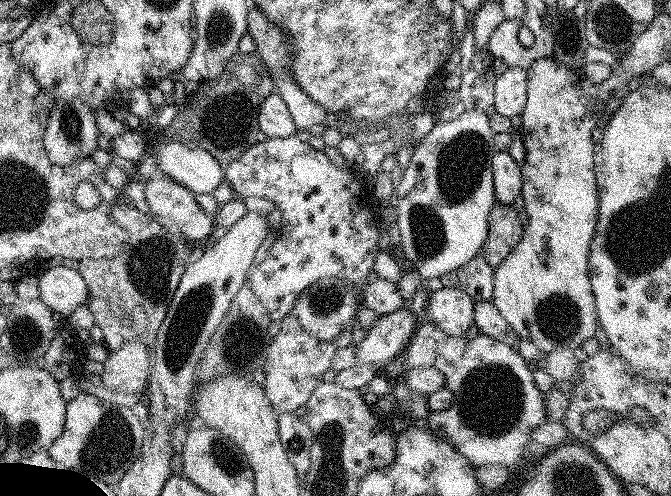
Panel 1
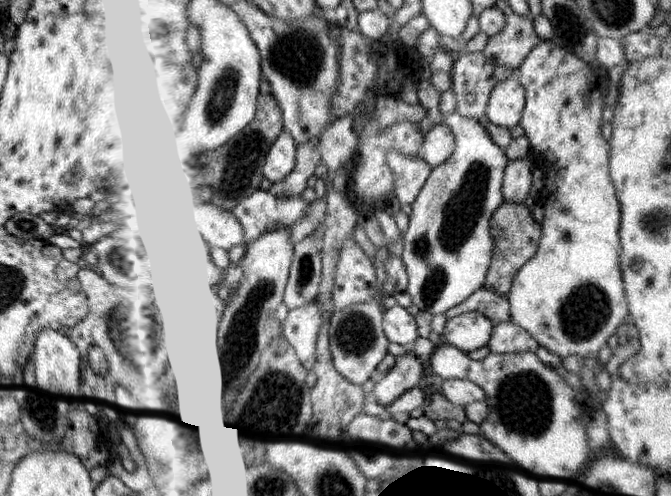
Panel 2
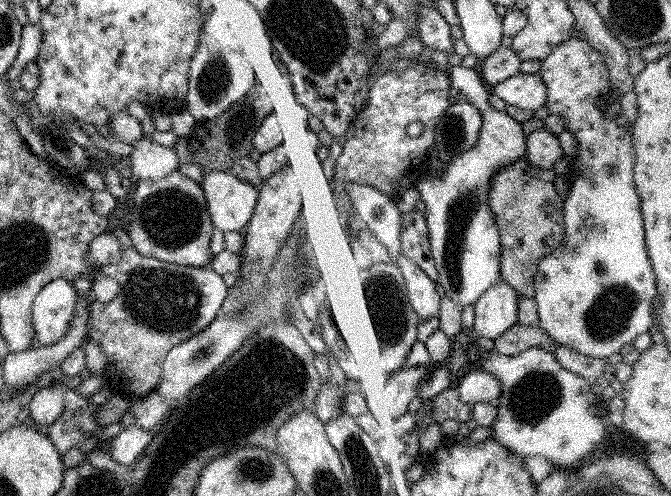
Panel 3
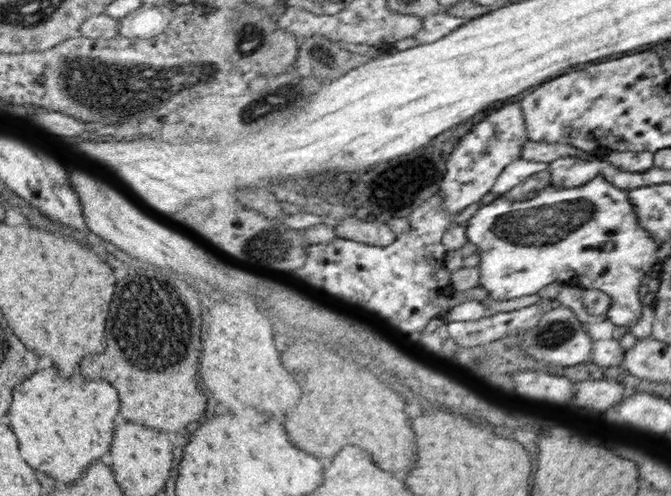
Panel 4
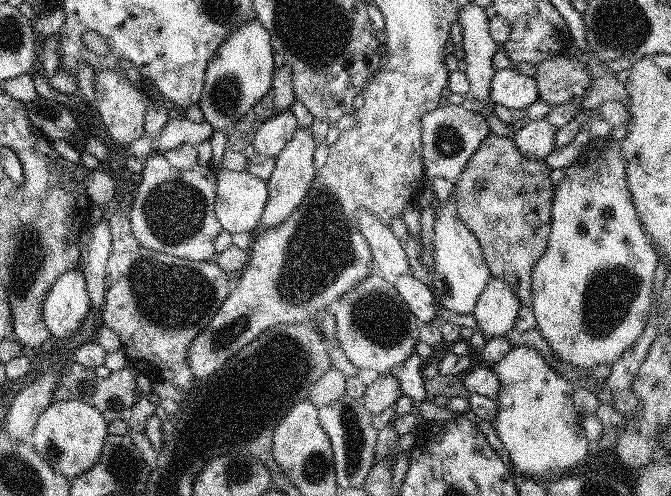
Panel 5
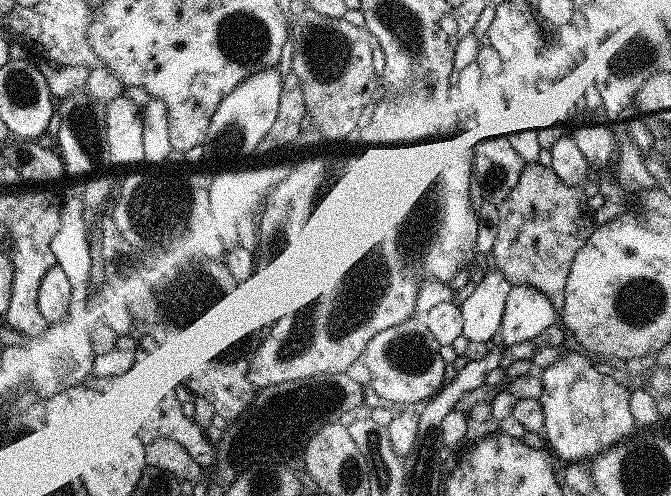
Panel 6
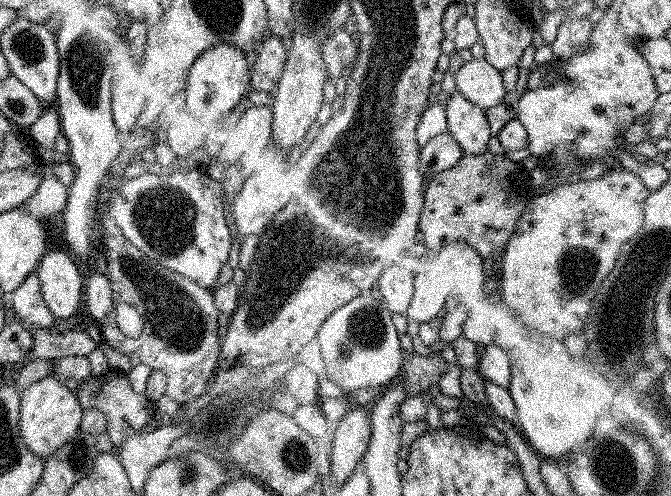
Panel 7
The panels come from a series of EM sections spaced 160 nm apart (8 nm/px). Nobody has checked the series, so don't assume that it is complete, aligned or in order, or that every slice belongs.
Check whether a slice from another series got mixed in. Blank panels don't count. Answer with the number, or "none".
4

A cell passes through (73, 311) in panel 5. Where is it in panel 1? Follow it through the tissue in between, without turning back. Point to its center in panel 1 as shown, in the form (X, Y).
(63, 290)

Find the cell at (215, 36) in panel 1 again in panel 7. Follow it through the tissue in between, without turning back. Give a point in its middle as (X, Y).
(218, 79)

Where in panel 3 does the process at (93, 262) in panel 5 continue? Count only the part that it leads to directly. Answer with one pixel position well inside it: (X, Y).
(23, 370)

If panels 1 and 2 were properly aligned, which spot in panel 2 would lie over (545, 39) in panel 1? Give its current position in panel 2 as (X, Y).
(540, 31)

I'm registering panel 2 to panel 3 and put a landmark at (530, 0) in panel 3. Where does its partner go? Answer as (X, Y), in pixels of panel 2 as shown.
(502, 2)

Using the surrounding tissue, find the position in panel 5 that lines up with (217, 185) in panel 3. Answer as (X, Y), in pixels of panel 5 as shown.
(217, 183)

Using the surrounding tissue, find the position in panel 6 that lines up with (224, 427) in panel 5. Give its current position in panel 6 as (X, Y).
(264, 440)

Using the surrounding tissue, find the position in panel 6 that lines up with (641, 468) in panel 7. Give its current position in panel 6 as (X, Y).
(668, 456)

